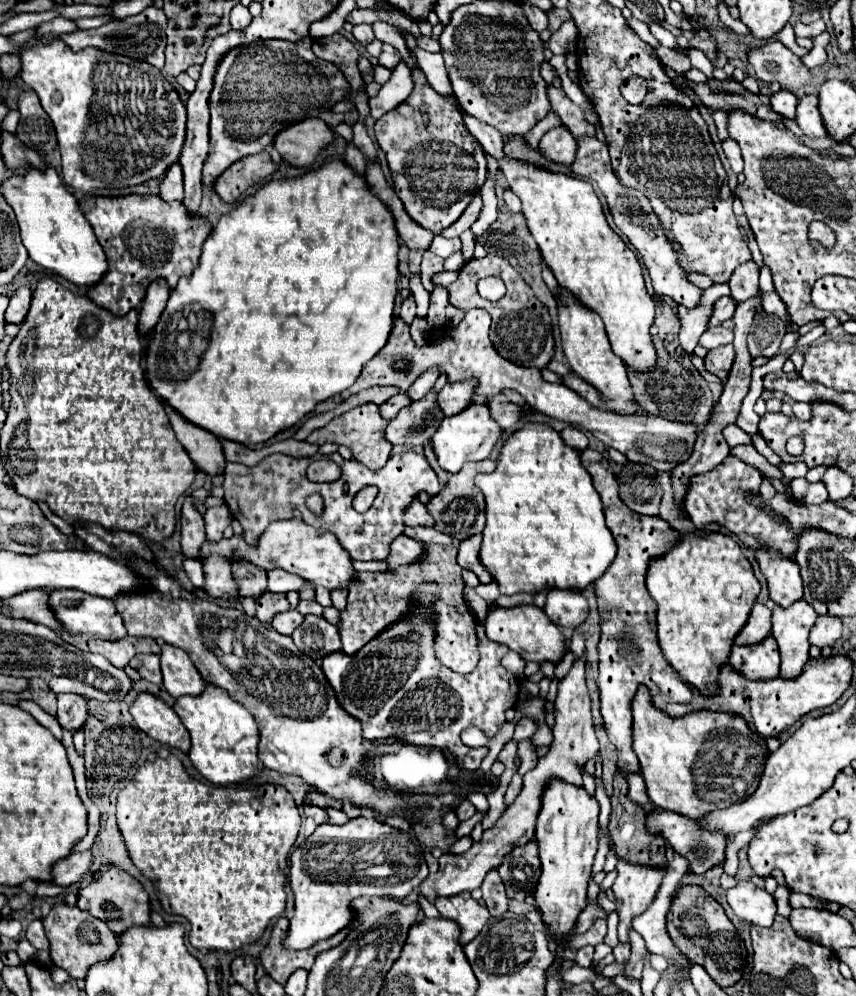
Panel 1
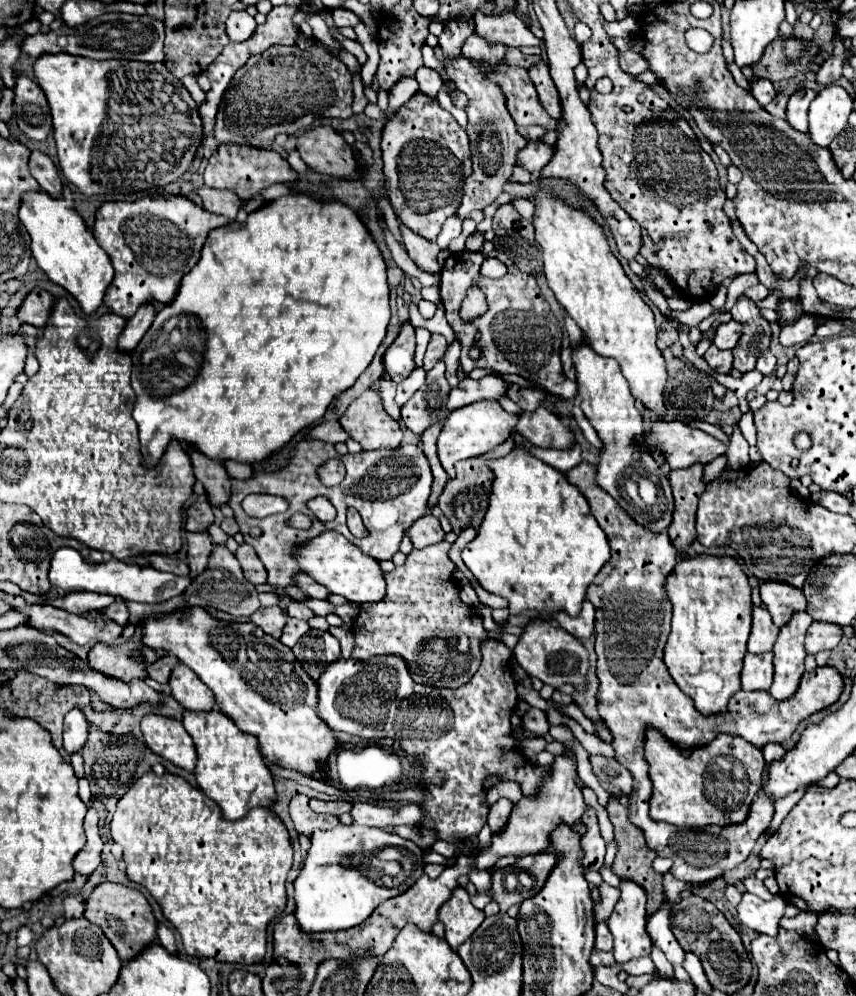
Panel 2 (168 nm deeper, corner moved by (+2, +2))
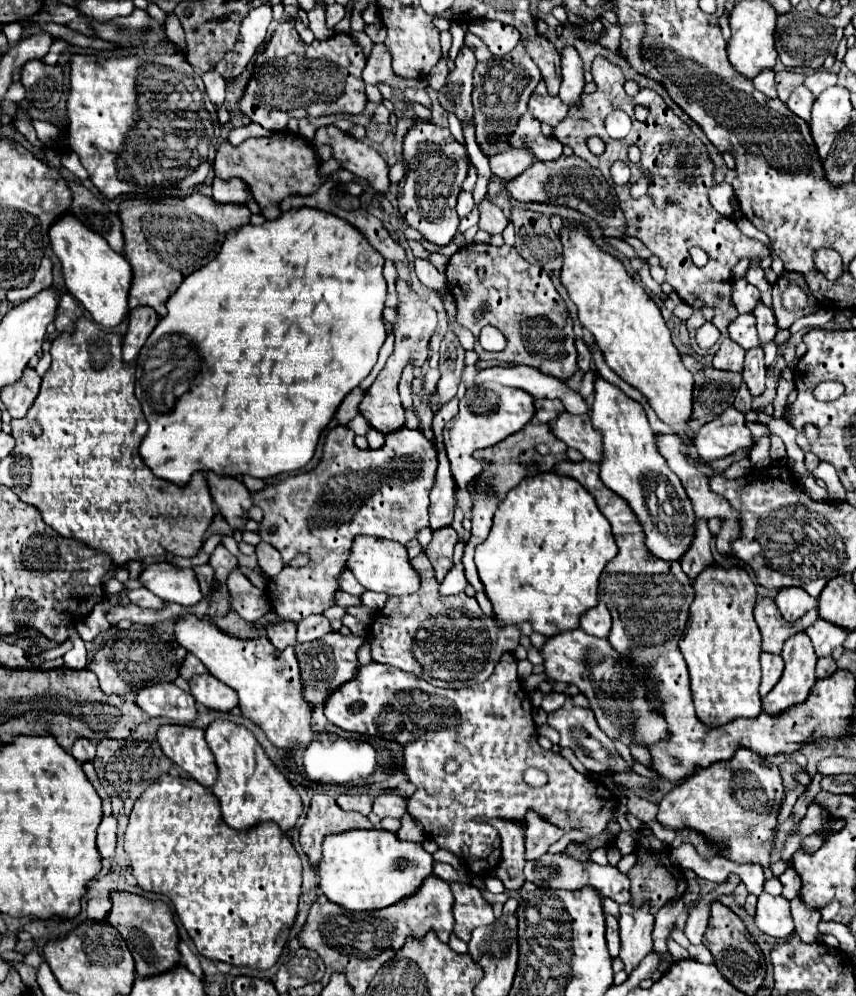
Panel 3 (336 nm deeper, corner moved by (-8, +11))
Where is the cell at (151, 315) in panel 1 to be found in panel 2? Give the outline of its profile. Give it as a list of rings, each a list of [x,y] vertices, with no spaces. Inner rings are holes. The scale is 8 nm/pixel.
[[[143,304],[133,318],[127,320],[121,338],[119,338],[119,350],[121,352],[133,352],[135,346],[141,342],[143,334],[149,330],[151,322],[155,318],[155,310],[151,304]]]

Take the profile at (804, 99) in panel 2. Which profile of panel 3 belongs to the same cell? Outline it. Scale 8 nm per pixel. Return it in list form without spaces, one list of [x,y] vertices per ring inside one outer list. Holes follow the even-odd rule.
[[[799,85],[793,93],[791,93],[791,97],[789,97],[789,101],[787,101],[787,107],[797,115],[797,117],[801,117],[801,119],[805,119],[807,123],[811,121],[811,107],[813,107],[813,103],[815,103],[815,95],[805,87],[805,85]]]

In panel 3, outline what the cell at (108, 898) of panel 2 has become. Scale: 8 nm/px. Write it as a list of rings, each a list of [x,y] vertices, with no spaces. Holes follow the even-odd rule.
[[[111,891],[111,911],[107,915],[107,923],[121,933],[127,947],[131,949],[137,975],[141,977],[159,975],[181,963],[181,955],[177,951],[179,935],[167,903],[127,891]]]

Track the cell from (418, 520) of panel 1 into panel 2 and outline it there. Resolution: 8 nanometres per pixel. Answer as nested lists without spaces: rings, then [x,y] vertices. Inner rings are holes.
[[[427,514],[427,516],[419,518],[419,520],[409,528],[407,536],[411,538],[411,542],[413,542],[415,548],[425,548],[425,546],[429,546],[429,544],[441,542],[441,540],[445,538],[445,532],[443,532],[439,520],[437,520],[435,516]]]

